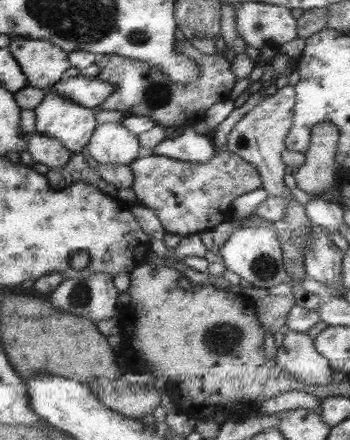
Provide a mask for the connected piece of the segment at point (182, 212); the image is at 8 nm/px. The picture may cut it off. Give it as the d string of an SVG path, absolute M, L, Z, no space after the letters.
M223 146L215 149L214 155L204 163L172 160L148 152L138 155L127 166L133 175L131 188L137 199L136 204L152 210L152 214L158 218L165 234L178 235L182 238L212 230L214 225L232 219L230 216L232 200L243 193L261 187L261 179L256 168L238 155L230 153Z

